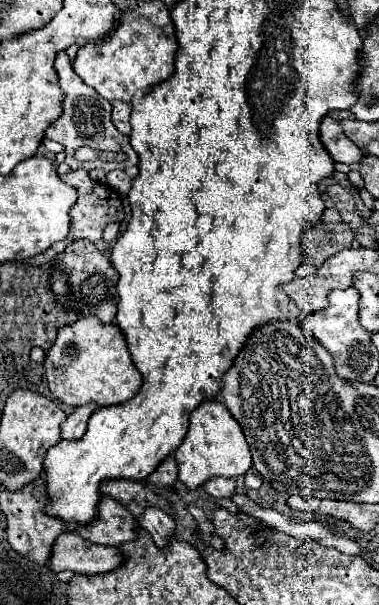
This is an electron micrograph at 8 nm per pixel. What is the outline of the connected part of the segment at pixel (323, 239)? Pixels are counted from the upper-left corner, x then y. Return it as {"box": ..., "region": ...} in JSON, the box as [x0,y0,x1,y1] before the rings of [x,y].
{"box":[304,177,354,267],"region":[[[328,177],[318,183],[321,196],[328,206],[322,223],[314,225],[304,233],[304,261],[312,263],[314,267],[320,267],[334,253],[348,249],[354,239],[352,229],[342,221],[336,207],[329,207],[332,201],[327,195],[327,187],[333,184],[333,180],[332,177]]]}

